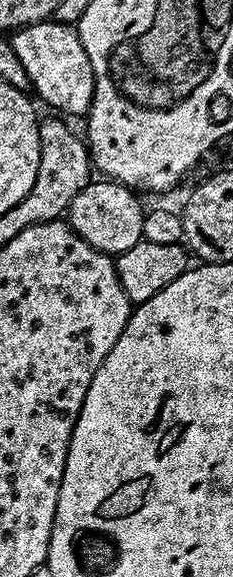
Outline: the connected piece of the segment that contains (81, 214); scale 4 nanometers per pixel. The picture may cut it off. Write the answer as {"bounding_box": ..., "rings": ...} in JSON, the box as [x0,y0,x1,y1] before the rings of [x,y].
{"bounding_box":[67,180,145,256],"rings":[[[112,180],[100,181],[90,181],[89,186],[83,188],[83,192],[79,192],[79,196],[75,196],[75,200],[71,200],[67,211],[67,221],[80,238],[87,240],[87,244],[91,244],[91,248],[110,256],[116,256],[127,252],[127,248],[135,248],[135,244],[142,241],[145,210],[143,205],[141,206],[140,200],[136,198],[137,194],[130,187],[122,186],[120,182]]]}

